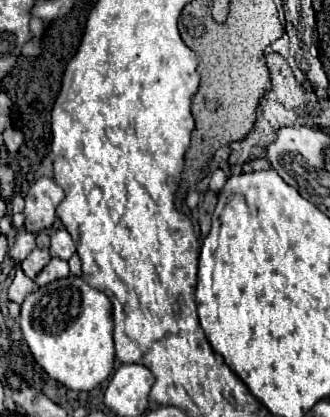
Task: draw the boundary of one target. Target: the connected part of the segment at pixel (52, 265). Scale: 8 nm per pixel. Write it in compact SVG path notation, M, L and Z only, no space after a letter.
M51 258L51 262L33 278L33 282L37 286L45 286L53 280L59 280L59 278L67 278L69 276L69 266L65 260L61 258Z

